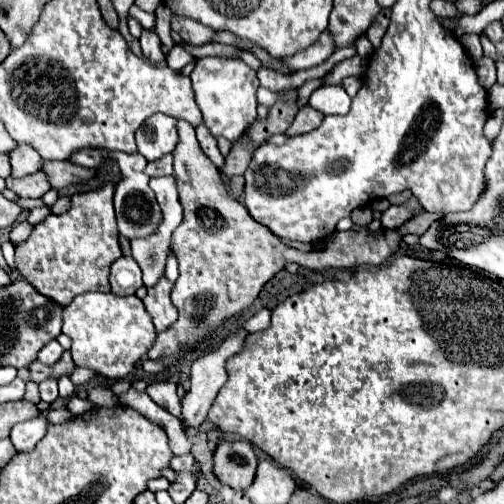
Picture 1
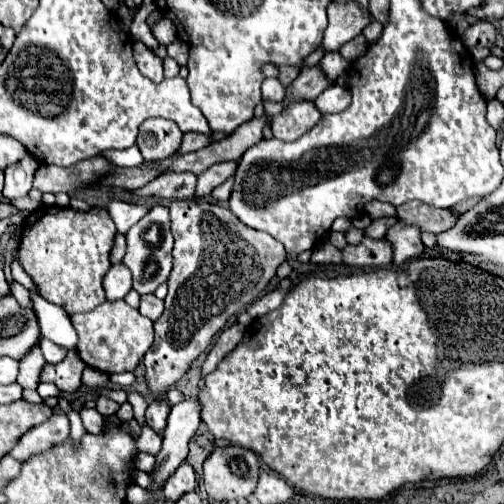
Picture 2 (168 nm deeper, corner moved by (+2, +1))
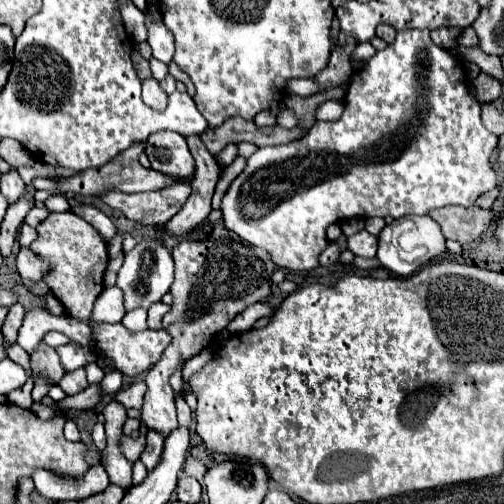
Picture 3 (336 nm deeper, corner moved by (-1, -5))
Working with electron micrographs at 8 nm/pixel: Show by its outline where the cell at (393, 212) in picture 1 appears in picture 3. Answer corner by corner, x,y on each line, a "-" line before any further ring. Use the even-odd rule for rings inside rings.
361,230
357,234
353,234
351,238
347,238
347,248
355,254
355,256
363,256
363,258
373,258
377,252
377,238
373,234
369,234
367,230

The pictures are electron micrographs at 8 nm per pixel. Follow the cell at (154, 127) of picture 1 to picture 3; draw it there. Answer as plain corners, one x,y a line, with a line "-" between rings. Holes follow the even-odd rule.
161,130
161,132
155,132
153,136
149,136
149,140
145,142
145,154
149,156
149,162
151,162
151,168
169,176
169,178
177,178
177,180
187,180
195,174
195,160
187,148
187,142
185,138
179,134
179,132
173,132
173,130

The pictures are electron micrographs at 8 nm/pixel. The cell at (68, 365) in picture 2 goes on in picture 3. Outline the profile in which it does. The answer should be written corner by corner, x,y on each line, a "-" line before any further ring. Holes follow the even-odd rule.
79,368
79,370
75,370
75,372
67,372
67,374
61,378
59,386
61,386
63,392
69,394
69,396
85,390
85,388
89,386
89,384
87,384
87,378
85,378
85,370

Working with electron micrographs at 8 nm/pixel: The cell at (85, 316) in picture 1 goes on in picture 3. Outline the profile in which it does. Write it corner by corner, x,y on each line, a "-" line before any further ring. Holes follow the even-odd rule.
91,324
93,328
93,338
95,338
95,348
97,352
105,354
107,358
111,358
117,366
117,370
125,376
137,376
141,372
145,372
147,368
151,368
153,364
157,364
157,360
161,360
165,348
171,344
171,336
165,330
145,330
145,332
129,332
123,328
123,324

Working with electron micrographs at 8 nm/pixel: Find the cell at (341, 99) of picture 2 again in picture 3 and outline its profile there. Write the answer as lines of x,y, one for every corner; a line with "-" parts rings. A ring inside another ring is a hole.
327,100
317,108
315,118
317,120
337,120
341,114
343,114
343,102
341,100

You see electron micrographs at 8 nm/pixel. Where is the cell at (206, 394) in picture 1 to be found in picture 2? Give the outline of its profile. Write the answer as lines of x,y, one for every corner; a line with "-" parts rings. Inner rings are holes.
184,398
174,404
170,410
168,426
164,430
162,450
156,454
156,472
152,472
156,480
156,488
162,488
166,478
178,468
180,462
188,456
188,442
200,426
200,400

